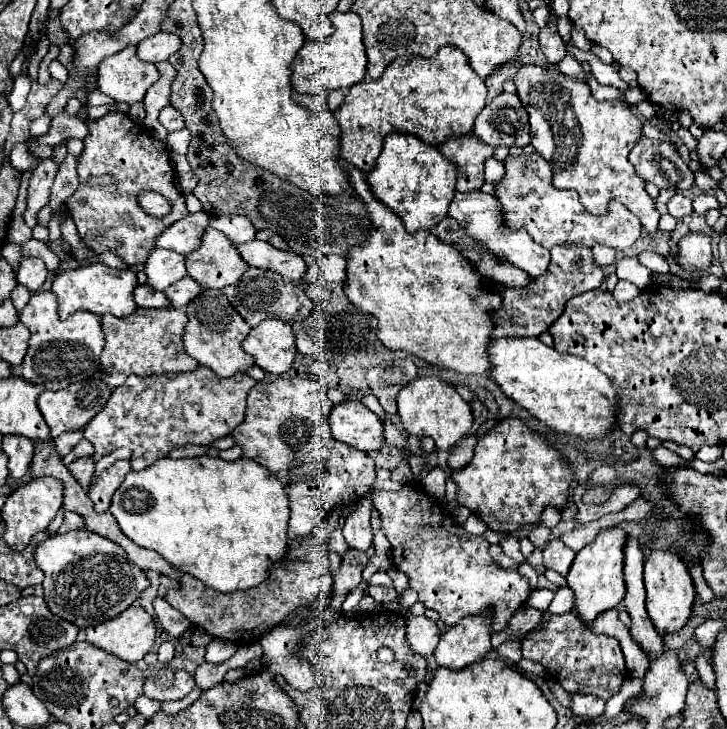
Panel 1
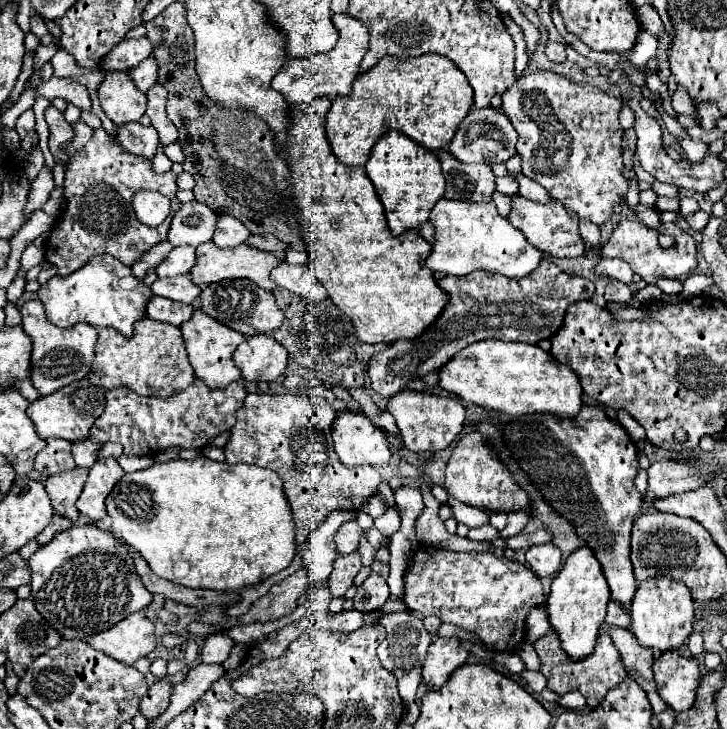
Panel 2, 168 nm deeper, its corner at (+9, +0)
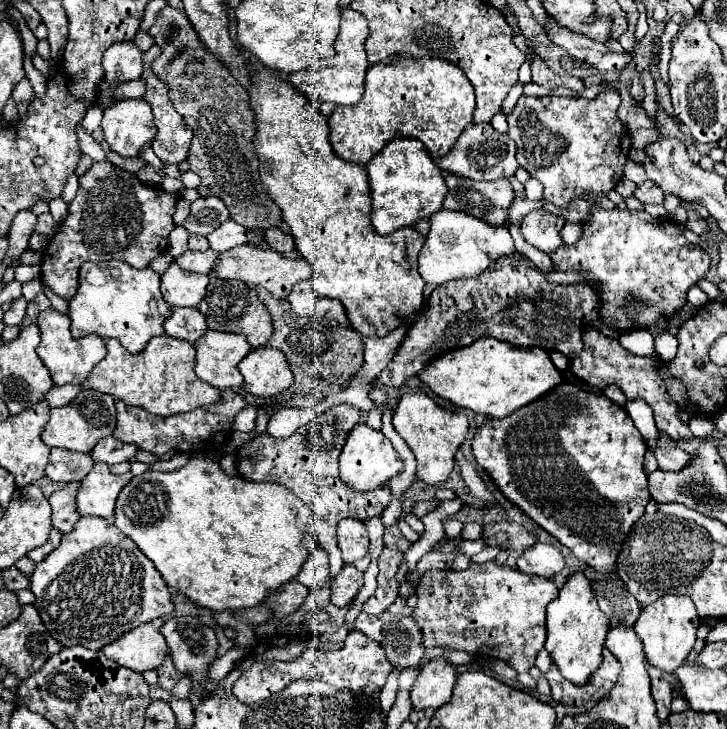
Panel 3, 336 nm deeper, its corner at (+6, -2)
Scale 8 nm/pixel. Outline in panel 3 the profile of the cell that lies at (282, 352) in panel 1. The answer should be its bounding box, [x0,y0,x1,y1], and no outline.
[240,348,294,398]

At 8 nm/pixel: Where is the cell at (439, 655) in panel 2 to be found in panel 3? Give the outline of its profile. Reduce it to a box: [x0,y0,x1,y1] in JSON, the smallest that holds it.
[410,658,456,710]

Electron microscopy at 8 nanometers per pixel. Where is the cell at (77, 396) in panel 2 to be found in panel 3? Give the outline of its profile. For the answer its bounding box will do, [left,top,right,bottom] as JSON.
[42,390,116,452]

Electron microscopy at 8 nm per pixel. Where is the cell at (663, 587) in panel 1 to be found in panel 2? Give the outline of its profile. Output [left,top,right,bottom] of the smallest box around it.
[631,578,693,652]

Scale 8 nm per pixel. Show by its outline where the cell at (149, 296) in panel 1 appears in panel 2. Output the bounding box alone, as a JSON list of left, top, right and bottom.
[147,296,193,324]

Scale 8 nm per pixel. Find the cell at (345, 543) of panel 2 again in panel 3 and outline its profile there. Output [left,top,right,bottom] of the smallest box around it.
[338,520,370,562]

